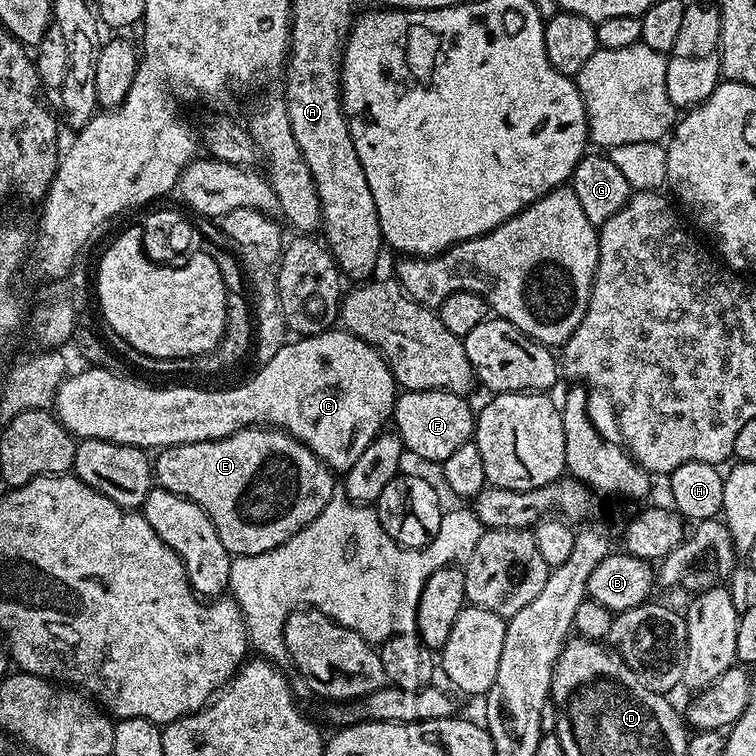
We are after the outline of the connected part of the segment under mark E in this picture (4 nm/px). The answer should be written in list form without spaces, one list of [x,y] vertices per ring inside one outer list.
[[[271,426],[241,428],[240,431],[230,434],[221,440],[207,440],[206,442],[194,442],[193,444],[177,444],[175,448],[163,449],[157,456],[160,457],[155,457],[154,460],[155,483],[159,487],[176,492],[182,498],[186,498],[190,502],[202,506],[202,510],[210,518],[210,522],[214,522],[214,530],[218,530],[218,538],[222,538],[222,546],[226,546],[228,555],[231,557],[266,554],[278,546],[282,546],[282,542],[286,542],[291,536],[298,534],[298,530],[302,530],[310,522],[314,522],[314,518],[318,518],[318,514],[332,501],[334,495],[334,489],[332,489],[334,473],[332,469],[327,468],[305,444],[298,442],[291,434],[281,432],[280,429]]]

